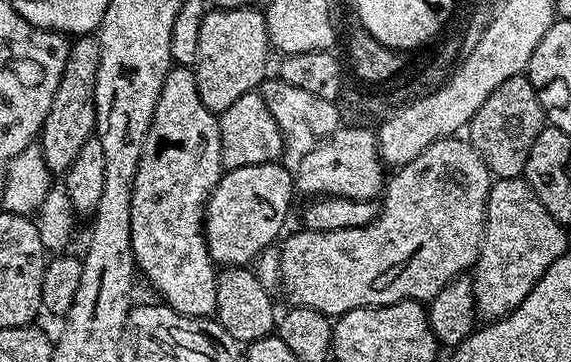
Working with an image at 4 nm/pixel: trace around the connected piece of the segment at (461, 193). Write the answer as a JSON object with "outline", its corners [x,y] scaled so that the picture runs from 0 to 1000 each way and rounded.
{"outline":[[[807,376],[771,381],[690,481],[695,483],[690,492],[687,483],[673,517],[660,602],[639,627],[583,638],[522,630],[490,671],[489,801],[499,809],[508,848],[536,845],[562,867],[595,873],[637,845],[683,845],[715,831],[744,840],[776,807],[793,768],[809,765],[835,732],[860,483],[828,395]]]}

